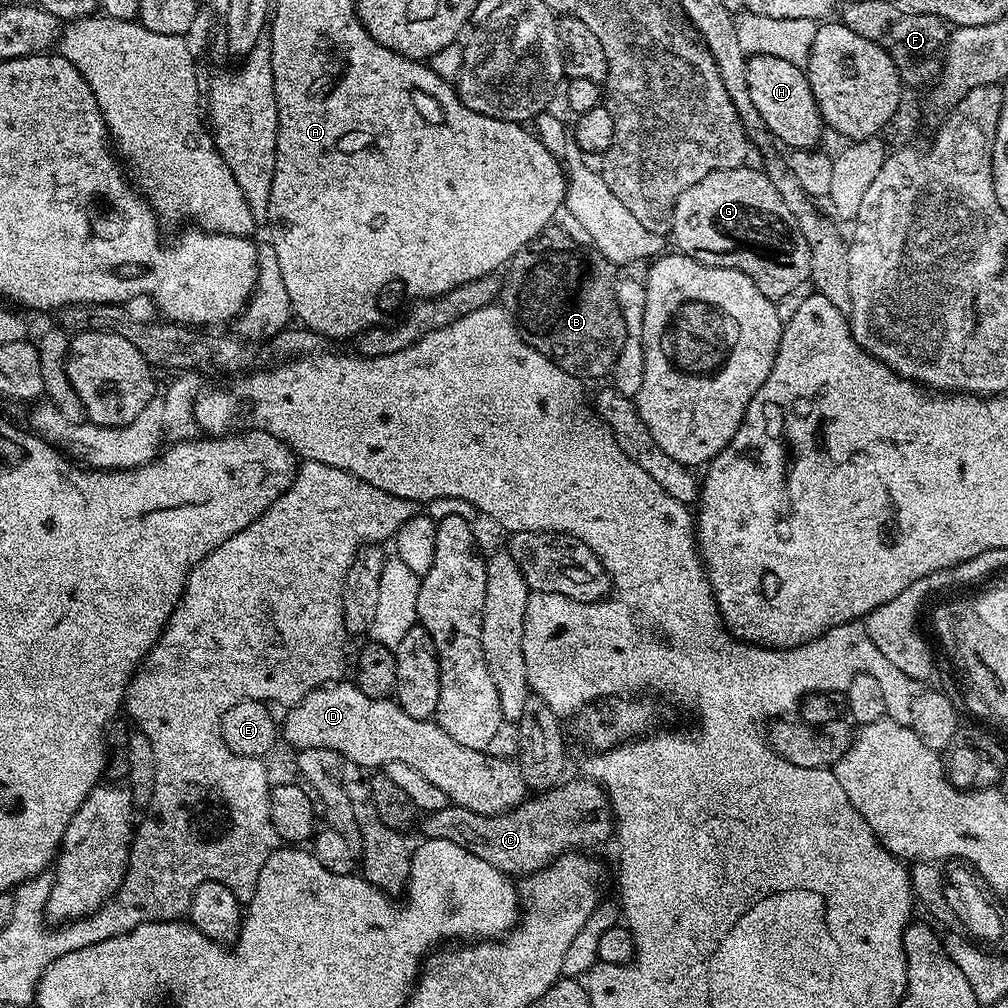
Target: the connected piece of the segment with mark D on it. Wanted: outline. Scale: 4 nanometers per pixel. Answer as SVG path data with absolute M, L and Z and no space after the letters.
M333 682L323 688L315 688L306 698L295 701L288 712L288 717L282 720L282 740L292 747L292 750L301 748L325 748L334 750L349 764L358 764L365 770L383 769L390 762L406 762L406 766L418 770L422 778L434 782L442 794L458 808L474 810L474 814L483 816L500 816L517 808L529 795L530 789L524 785L520 777L520 769L511 759L503 760L500 756L488 756L487 751L470 750L470 746L462 746L442 730L435 719L419 720L410 718L406 710L402 710L395 699L375 700L366 698L362 690L358 690L355 683Z

